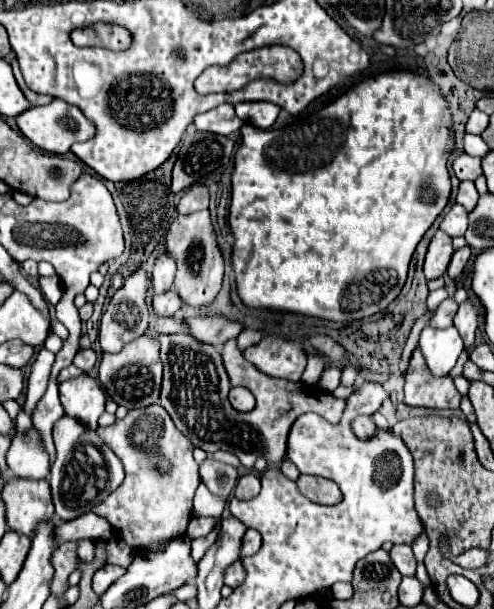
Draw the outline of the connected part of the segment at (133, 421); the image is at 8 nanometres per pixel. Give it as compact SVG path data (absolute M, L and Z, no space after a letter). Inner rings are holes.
M161 405L133 409L125 419L117 419L111 427L99 427L97 433L121 459L125 481L93 511L105 517L117 537L129 543L131 549L163 551L167 541L185 535L193 513L193 495L201 483L191 441L175 427Z

